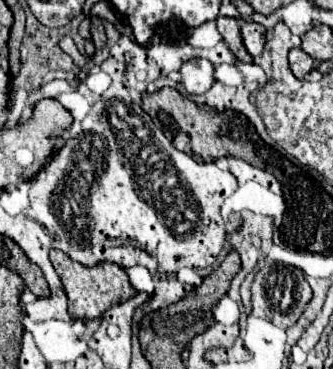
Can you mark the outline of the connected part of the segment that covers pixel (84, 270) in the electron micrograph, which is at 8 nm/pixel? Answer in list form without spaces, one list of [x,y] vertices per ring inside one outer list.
[[[51,249],[49,251],[49,257],[51,257],[51,263],[63,283],[63,289],[69,297],[69,315],[71,317],[77,317],[77,319],[97,319],[101,317],[109,307],[121,303],[121,301],[127,301],[129,297],[135,295],[135,289],[131,287],[123,267],[115,265],[115,263],[109,263],[109,261],[103,261],[103,263],[97,263],[93,267],[87,267],[87,265],[81,265],[77,261],[73,261],[69,255],[65,255],[63,251],[59,249]]]

